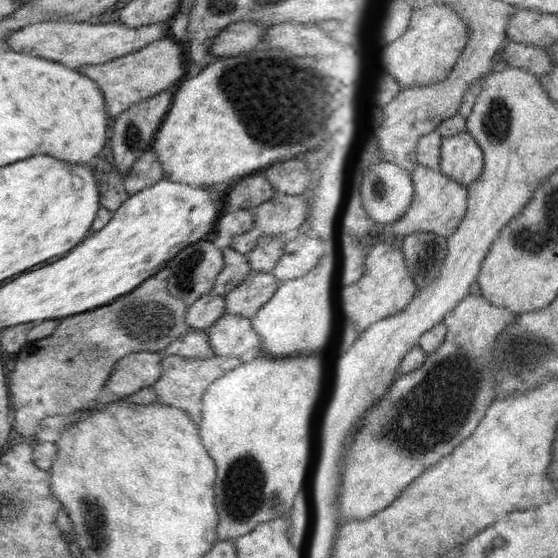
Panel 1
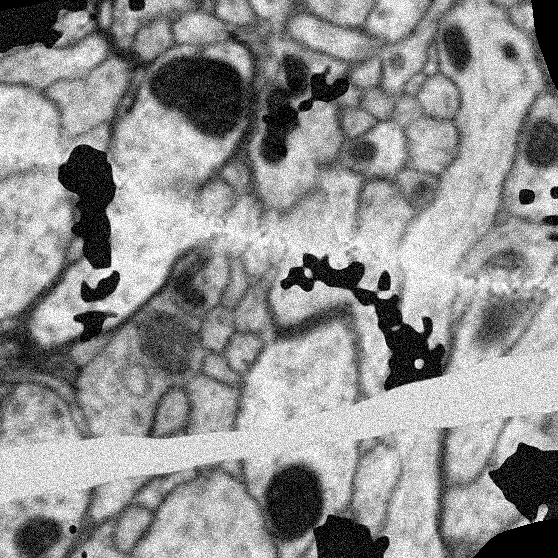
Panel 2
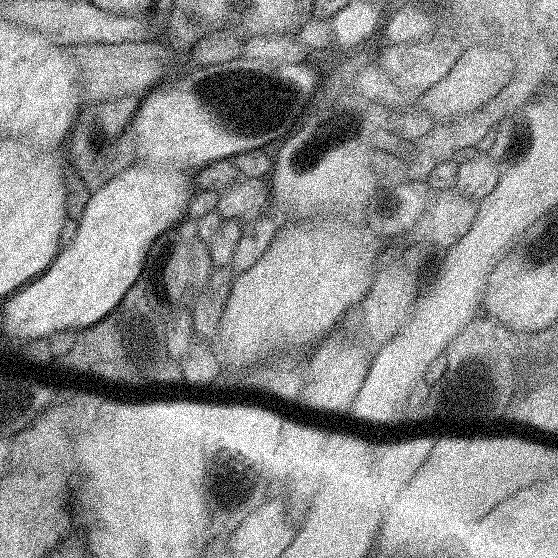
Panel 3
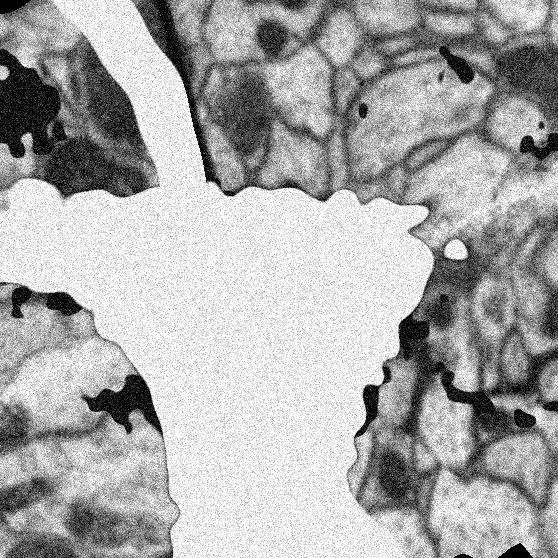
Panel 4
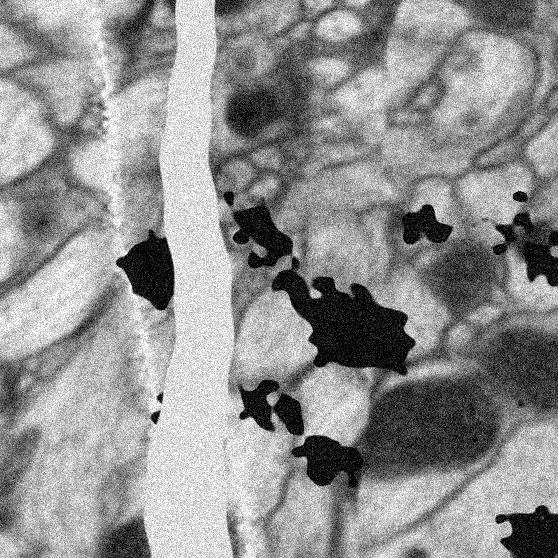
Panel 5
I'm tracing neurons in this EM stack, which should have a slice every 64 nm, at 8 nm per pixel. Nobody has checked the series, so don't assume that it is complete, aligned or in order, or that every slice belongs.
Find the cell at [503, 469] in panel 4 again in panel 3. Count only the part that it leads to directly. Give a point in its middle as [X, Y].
[134, 69]

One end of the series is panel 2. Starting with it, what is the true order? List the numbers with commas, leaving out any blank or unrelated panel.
2, 3, 1, 5, 4

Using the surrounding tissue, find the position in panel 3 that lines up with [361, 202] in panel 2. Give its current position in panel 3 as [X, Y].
[383, 262]

